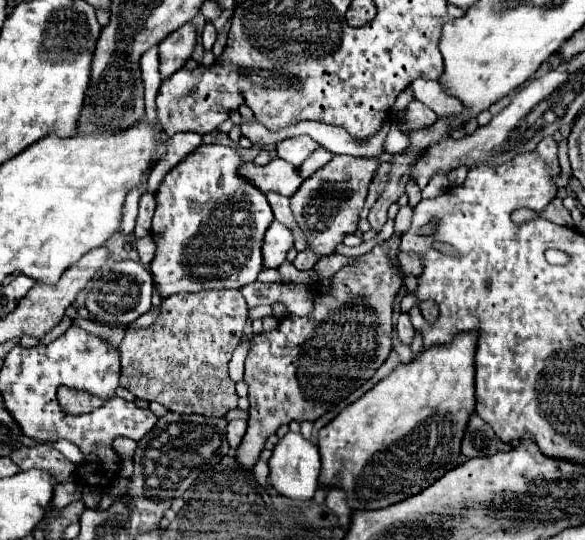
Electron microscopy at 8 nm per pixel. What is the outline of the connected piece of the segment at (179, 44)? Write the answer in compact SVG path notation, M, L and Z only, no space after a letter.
M185 23L177 31L173 31L161 45L159 45L159 59L161 59L161 77L167 79L175 71L179 71L185 61L191 57L197 45L197 31L191 23Z

